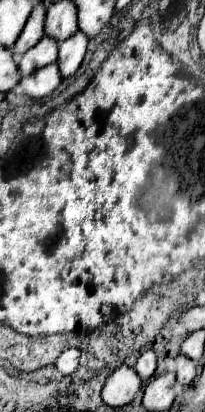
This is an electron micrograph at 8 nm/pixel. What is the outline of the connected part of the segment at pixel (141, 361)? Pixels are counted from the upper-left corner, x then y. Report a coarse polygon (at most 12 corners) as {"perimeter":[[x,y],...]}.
{"perimeter":[[154,350],[136,360],[134,370],[148,380],[156,370]]}

